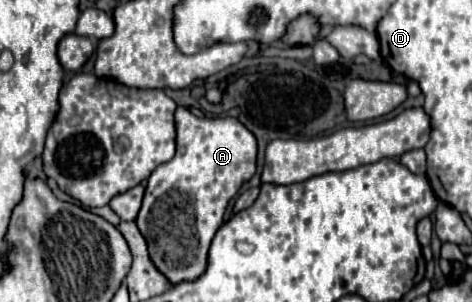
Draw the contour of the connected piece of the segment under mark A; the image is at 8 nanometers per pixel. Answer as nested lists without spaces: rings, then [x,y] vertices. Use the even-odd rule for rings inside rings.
[[[178,108],[176,110],[176,154],[170,162],[164,162],[160,164],[148,178],[148,184],[146,184],[146,192],[144,192],[144,202],[140,206],[140,212],[136,216],[136,226],[140,230],[140,234],[146,238],[148,242],[148,254],[152,258],[152,264],[166,276],[166,280],[172,284],[172,286],[178,286],[180,282],[194,282],[196,278],[200,278],[200,274],[204,274],[206,266],[208,266],[208,250],[210,250],[210,244],[212,244],[212,238],[216,234],[216,230],[220,228],[220,224],[224,222],[224,212],[228,210],[228,204],[230,200],[240,192],[242,184],[248,182],[256,172],[256,138],[254,134],[244,126],[240,124],[236,118],[196,118],[192,112],[188,112],[186,108]]]

